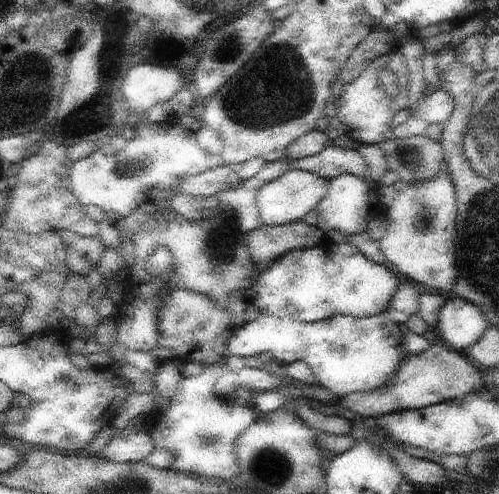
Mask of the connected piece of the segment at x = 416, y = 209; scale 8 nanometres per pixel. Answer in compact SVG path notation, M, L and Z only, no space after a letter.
M442 165L442 171L436 178L420 181L416 186L408 185L384 211L388 215L388 228L380 246L391 269L422 290L432 290L446 296L454 294L457 262L453 217L457 213L457 200L447 165Z

